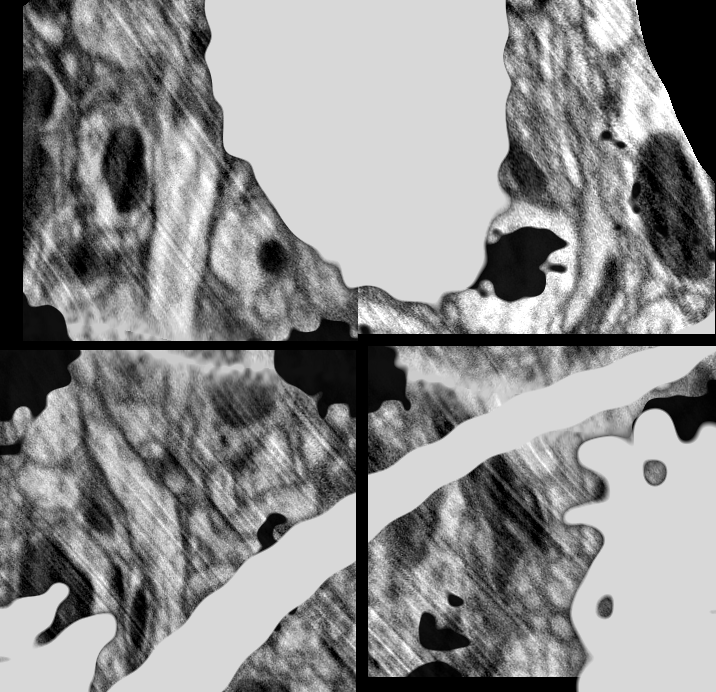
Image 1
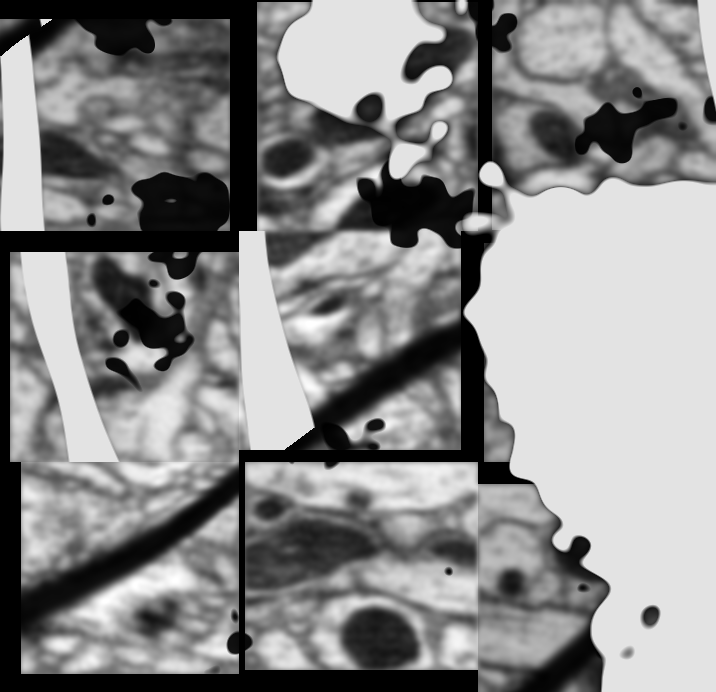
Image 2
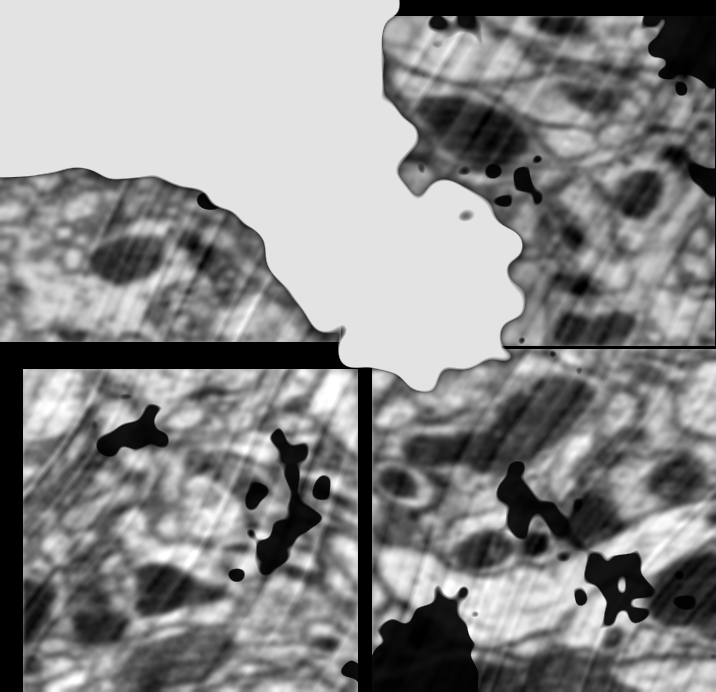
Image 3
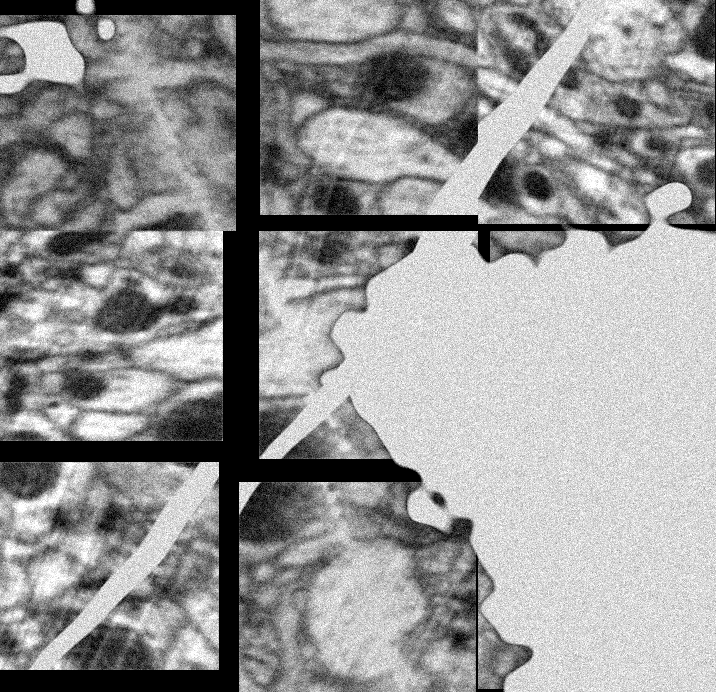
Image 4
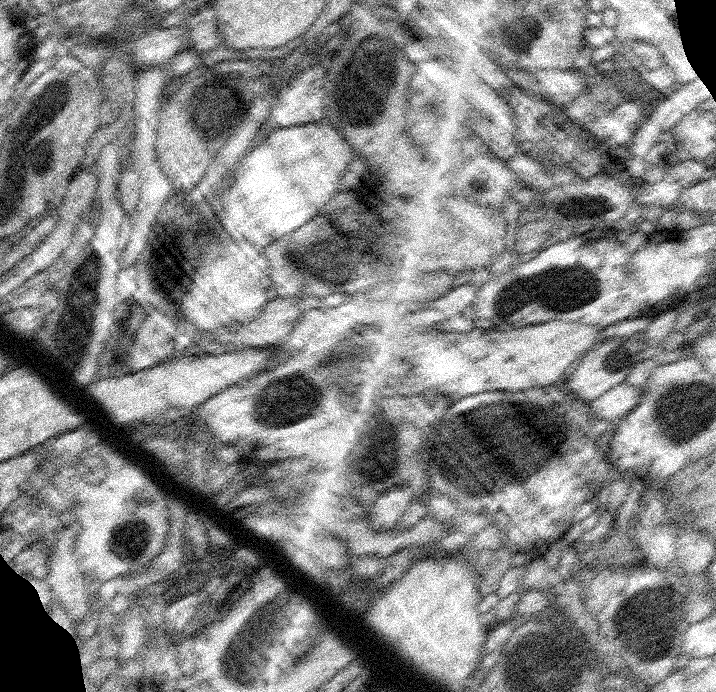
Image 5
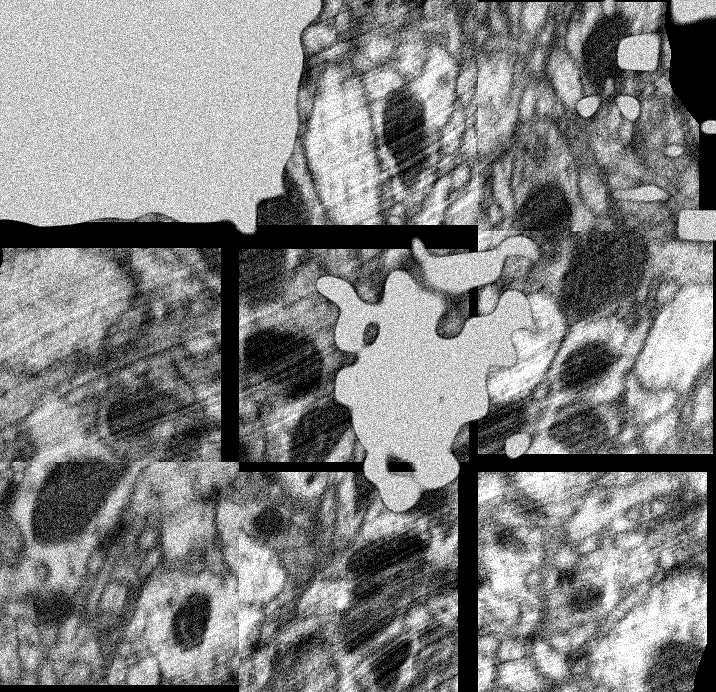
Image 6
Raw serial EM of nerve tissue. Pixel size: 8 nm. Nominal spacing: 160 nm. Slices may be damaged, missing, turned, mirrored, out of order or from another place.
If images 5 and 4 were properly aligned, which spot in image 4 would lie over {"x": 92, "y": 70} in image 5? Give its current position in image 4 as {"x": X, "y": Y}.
{"x": 479, "y": 14}

